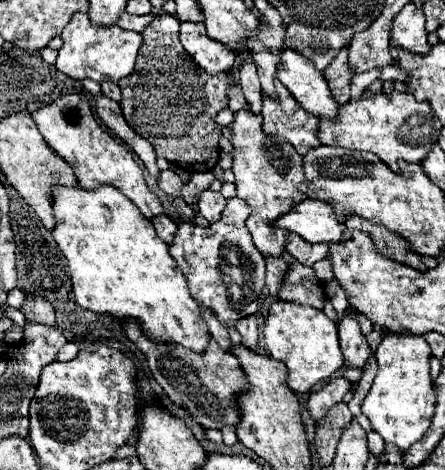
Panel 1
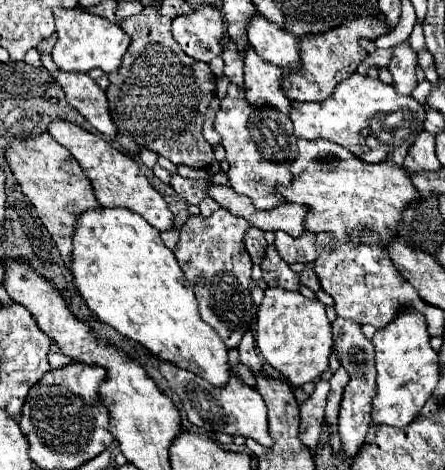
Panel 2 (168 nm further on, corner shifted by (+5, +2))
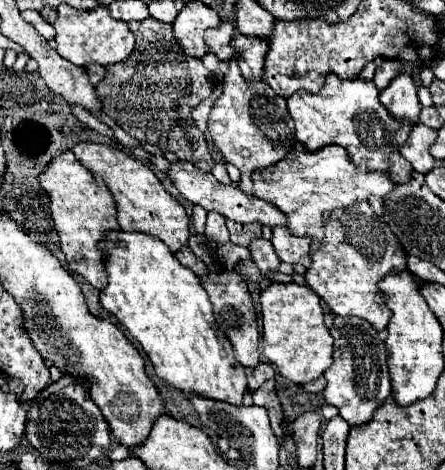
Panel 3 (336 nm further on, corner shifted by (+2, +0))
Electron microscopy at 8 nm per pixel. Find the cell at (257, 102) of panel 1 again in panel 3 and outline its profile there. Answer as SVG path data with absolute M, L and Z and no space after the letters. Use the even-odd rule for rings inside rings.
M222 22L218 28L212 28L206 32L206 44L210 44L210 50L218 58L238 58L240 54L232 46L236 26L232 22Z

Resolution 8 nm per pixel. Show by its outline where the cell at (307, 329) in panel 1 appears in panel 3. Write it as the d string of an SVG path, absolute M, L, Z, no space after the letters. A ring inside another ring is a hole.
M272 282L262 294L262 354L294 384L316 380L332 364L332 336L324 326L324 310L318 294L296 282Z

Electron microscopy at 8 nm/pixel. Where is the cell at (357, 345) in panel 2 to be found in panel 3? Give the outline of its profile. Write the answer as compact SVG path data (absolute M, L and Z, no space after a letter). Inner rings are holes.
M334 318L334 328L330 330L334 338L332 366L324 372L328 380L324 390L324 400L334 404L340 416L350 424L350 428L366 426L374 412L390 396L390 376L386 372L386 348L378 338L378 332L362 318Z

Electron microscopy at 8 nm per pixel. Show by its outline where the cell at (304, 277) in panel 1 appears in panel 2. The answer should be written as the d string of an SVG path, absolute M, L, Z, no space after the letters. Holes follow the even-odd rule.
M267 244L265 248L261 270L263 270L263 280L267 286L279 286L285 290L297 290L299 286L299 274L289 270L287 262L283 262L283 258L277 254L273 244Z

